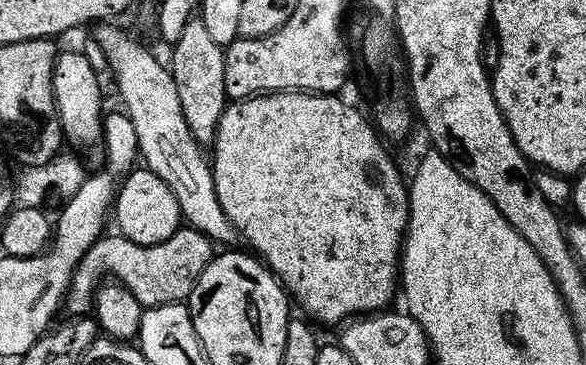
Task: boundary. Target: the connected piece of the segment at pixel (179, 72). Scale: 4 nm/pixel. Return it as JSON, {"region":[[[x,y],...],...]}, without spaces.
{"region":[[[194,19],[186,23],[182,35],[178,35],[171,49],[170,68],[174,87],[178,87],[178,103],[182,103],[182,115],[186,119],[186,127],[190,127],[190,135],[197,144],[201,147],[211,146],[216,139],[218,123],[230,101],[224,83],[225,46],[214,43],[210,31],[206,31],[204,20]]]}

